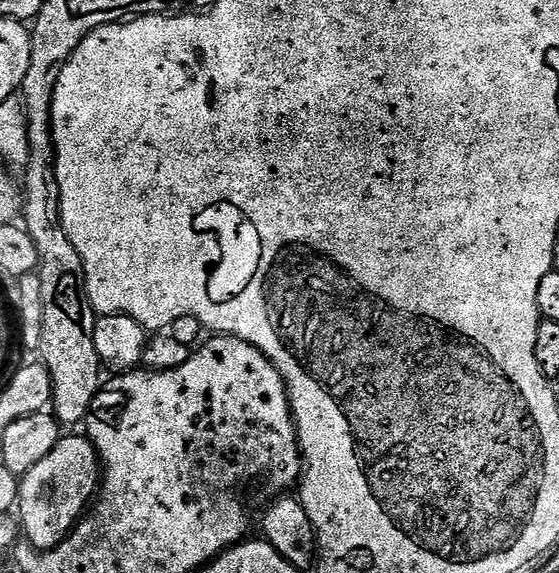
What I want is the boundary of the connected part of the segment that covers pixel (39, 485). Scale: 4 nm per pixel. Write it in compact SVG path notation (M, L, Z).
M62 436L59 444L21 478L19 522L24 537L36 550L53 550L65 541L98 493L103 477L101 457L88 437L80 437Z

